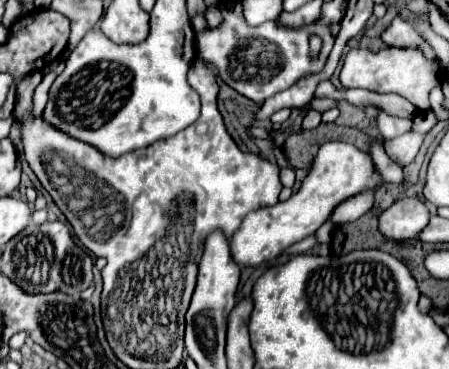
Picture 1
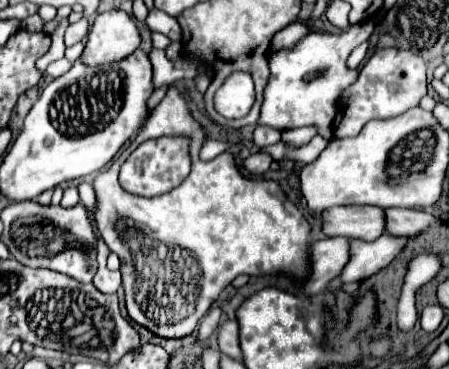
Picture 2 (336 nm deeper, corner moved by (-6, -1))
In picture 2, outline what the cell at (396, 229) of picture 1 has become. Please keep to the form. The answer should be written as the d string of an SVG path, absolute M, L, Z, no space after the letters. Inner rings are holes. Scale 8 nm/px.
M334 206L322 212L322 232L326 236L348 236L376 240L384 234L382 208L378 206Z

